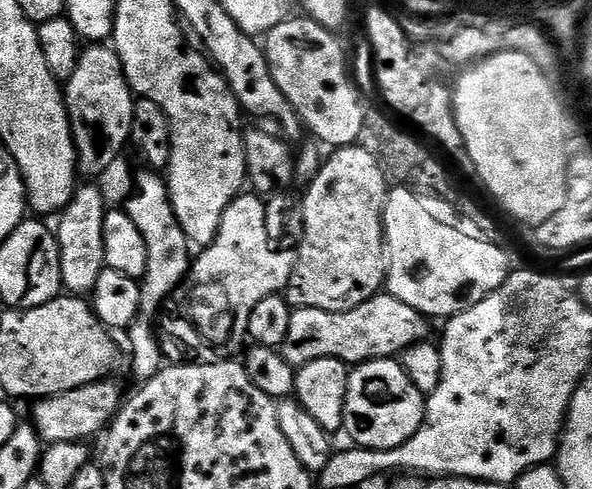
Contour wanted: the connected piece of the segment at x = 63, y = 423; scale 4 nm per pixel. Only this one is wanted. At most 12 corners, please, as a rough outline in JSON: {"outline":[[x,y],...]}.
{"outline":[[114,379],[33,402],[47,446],[89,442],[118,414]]}

